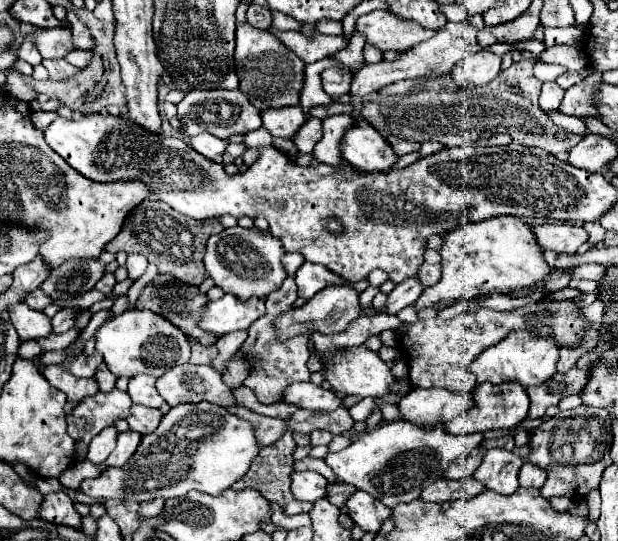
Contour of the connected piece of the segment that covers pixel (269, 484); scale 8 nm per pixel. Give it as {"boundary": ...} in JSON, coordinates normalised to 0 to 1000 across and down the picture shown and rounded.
{"boundary":[[[461,797],[461,804],[448,815],[448,830],[445,826],[442,830],[439,826],[422,830],[400,874],[392,885],[380,891],[374,904],[385,908],[396,902],[413,902],[429,922],[451,932],[466,952],[498,948],[505,941],[506,930],[482,926],[468,908],[468,889],[471,889],[471,874],[474,874],[474,834],[477,834],[477,826],[481,823],[474,815],[474,800]]]}

